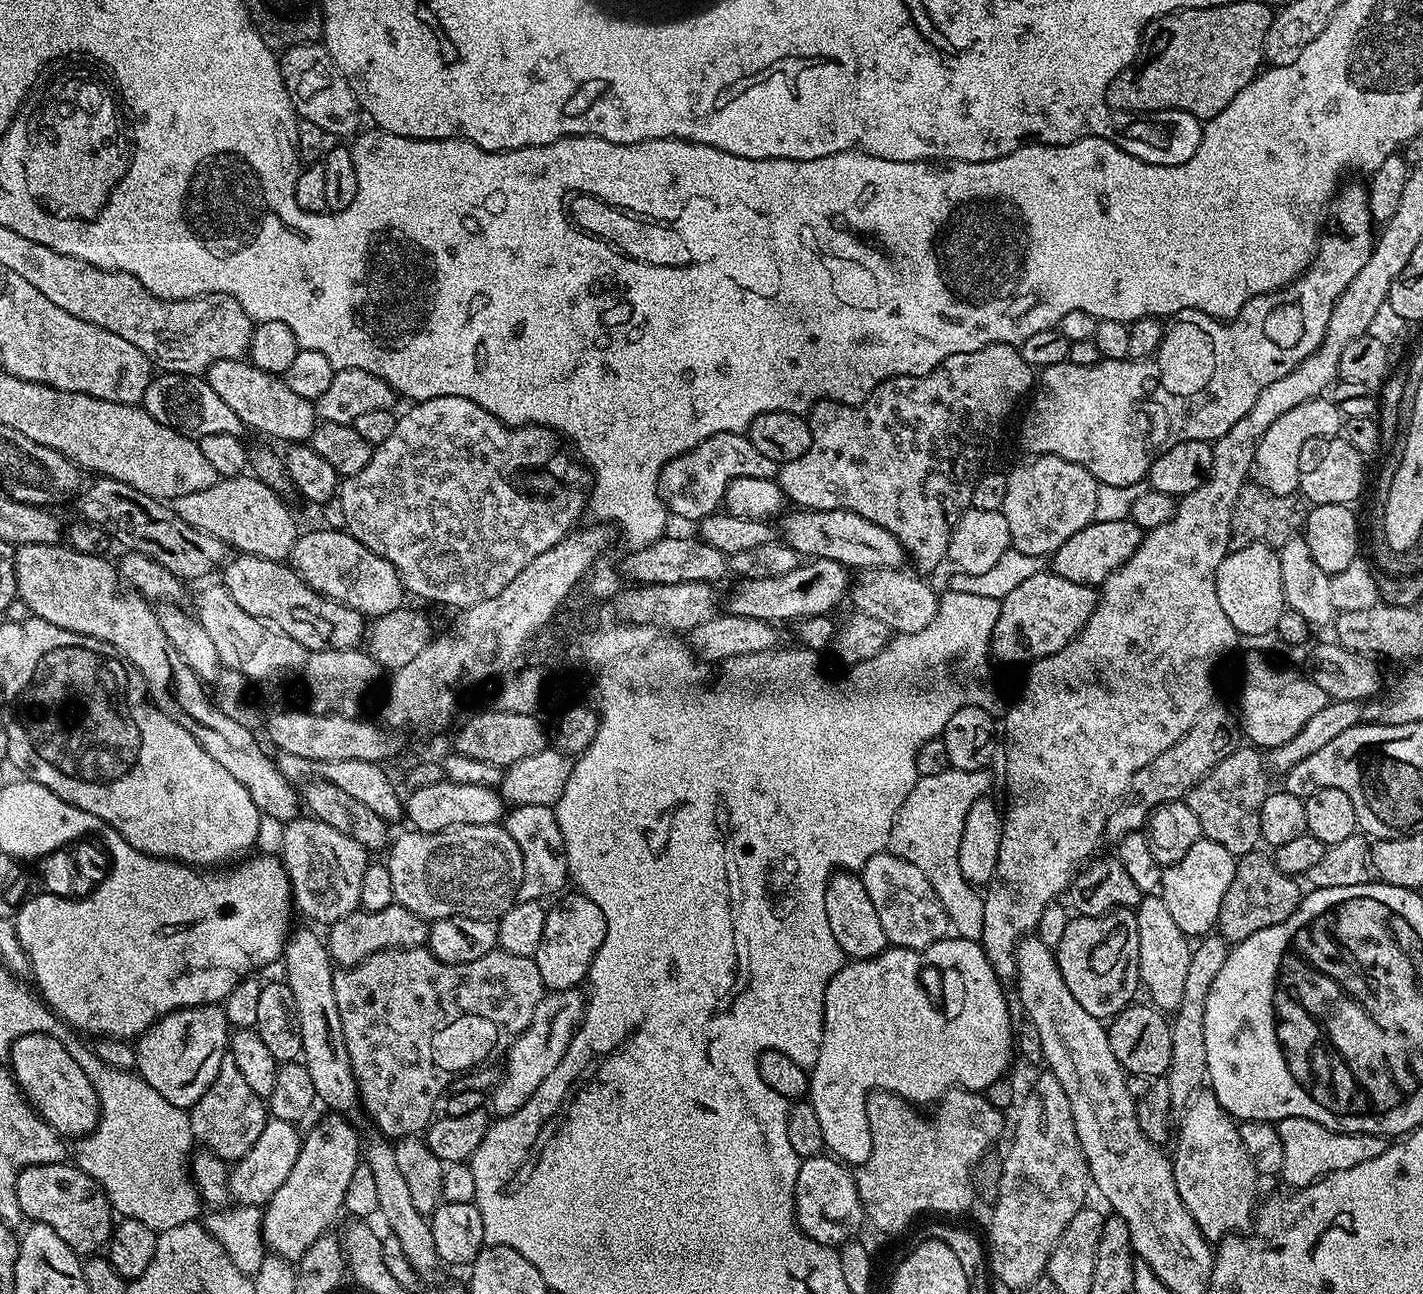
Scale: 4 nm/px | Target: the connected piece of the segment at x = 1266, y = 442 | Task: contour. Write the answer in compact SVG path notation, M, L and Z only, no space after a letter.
M1317 398L1294 406L1294 410L1282 414L1274 422L1274 426L1270 426L1266 434L1262 434L1256 447L1256 457L1252 463L1251 479L1259 488L1265 488L1270 494L1296 496L1302 475L1300 455L1303 454L1304 447L1312 439L1323 441L1325 438L1335 437L1341 428L1341 414L1331 399Z

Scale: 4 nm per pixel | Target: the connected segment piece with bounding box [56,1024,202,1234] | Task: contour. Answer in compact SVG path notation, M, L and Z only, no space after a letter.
M67 1024L56 1028L56 1036L69 1054L94 1074L100 1103L100 1123L96 1130L77 1143L80 1145L74 1157L76 1167L96 1180L121 1217L142 1222L142 1226L150 1226L158 1234L193 1223L201 1215L202 1199L190 1175L188 1151L194 1148L194 1141L188 1112L166 1102L135 1071L102 1066L95 1054L80 1045L80 1038Z

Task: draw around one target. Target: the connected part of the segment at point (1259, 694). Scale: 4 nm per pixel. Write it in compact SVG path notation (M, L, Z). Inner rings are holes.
M1260 652L1249 654L1248 673L1245 674L1244 680L1248 684L1244 684L1240 688L1238 724L1243 735L1245 732L1253 740L1249 741L1260 750L1271 750L1290 742L1290 738L1294 738L1296 734L1301 732L1306 726L1306 722L1310 722L1310 718L1314 718L1314 714L1318 714L1318 710L1322 710L1330 703L1330 697L1312 678L1307 675L1304 677L1300 672L1291 672L1288 668L1279 668L1274 661L1267 660Z

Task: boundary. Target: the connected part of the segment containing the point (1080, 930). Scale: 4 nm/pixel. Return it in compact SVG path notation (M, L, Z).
M1123 911L1108 912L1105 916L1073 915L1066 930L1062 930L1062 942L1055 948L1056 965L1066 982L1066 990L1074 994L1078 1006L1086 1014L1094 1014L1102 1022L1111 1021L1120 1009L1129 1003L1130 997L1120 992L1120 983L1124 980L1124 968L1120 959L1124 956L1124 947L1129 947L1130 920Z

